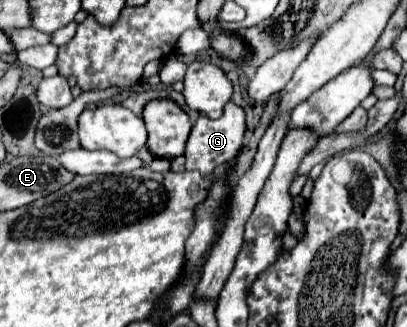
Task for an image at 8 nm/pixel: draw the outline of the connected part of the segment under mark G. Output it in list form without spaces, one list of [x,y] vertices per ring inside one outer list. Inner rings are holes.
[[[230,101],[224,107],[224,113],[218,121],[210,121],[208,117],[200,115],[196,125],[192,127],[192,133],[186,143],[186,169],[198,169],[202,177],[210,177],[216,169],[232,161],[232,157],[238,157],[242,145],[244,145],[244,135],[246,135],[246,113],[240,105]]]

